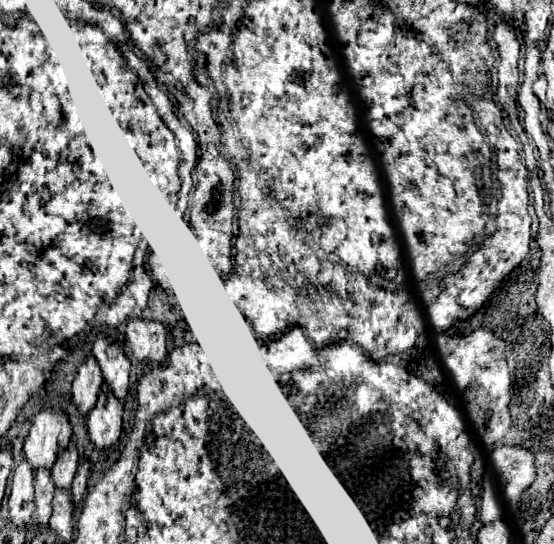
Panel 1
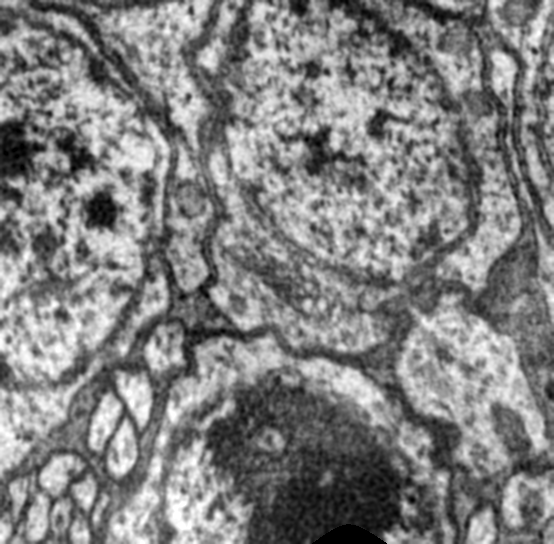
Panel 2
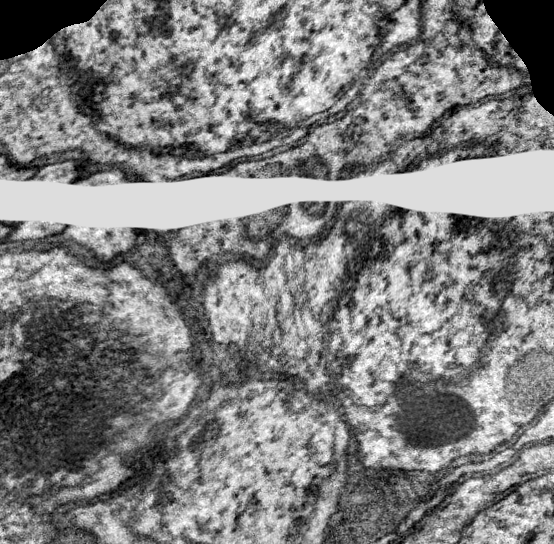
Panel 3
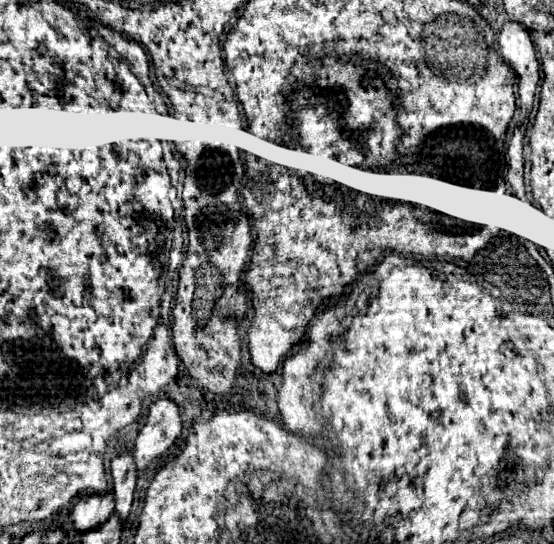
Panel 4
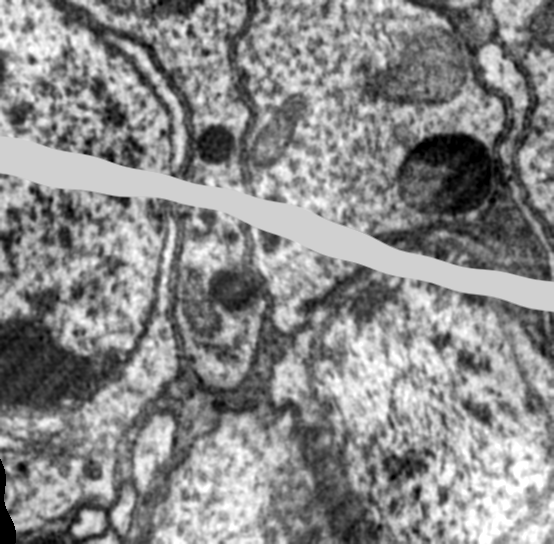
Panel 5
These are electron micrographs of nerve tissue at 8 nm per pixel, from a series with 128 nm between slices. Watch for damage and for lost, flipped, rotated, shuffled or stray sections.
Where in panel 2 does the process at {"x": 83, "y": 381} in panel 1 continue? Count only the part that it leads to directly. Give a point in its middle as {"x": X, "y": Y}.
{"x": 106, "y": 420}

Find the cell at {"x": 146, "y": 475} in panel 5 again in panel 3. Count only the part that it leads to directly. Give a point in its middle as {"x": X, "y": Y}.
{"x": 103, "y": 235}

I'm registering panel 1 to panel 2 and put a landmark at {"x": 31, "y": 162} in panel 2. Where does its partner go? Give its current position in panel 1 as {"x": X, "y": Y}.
{"x": 28, "y": 179}

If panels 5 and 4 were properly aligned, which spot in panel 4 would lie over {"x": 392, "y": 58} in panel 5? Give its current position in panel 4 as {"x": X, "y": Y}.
{"x": 393, "y": 53}

